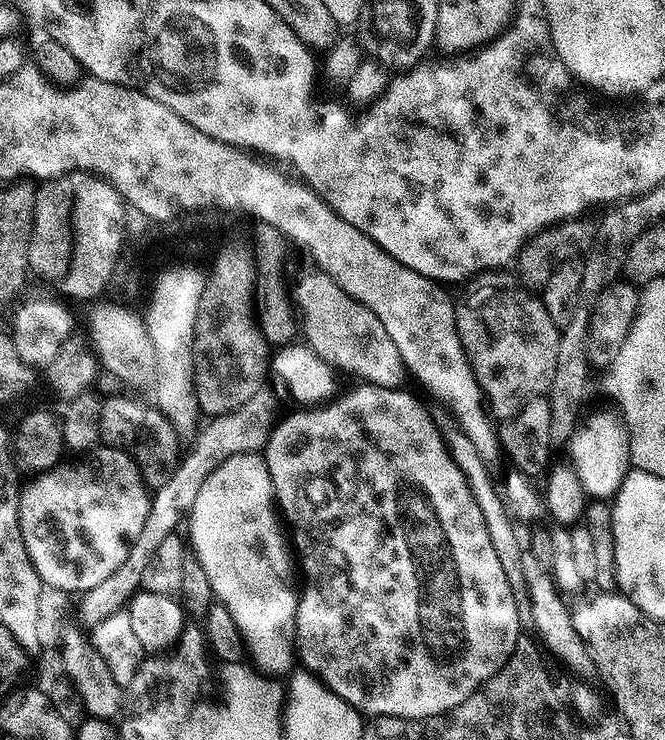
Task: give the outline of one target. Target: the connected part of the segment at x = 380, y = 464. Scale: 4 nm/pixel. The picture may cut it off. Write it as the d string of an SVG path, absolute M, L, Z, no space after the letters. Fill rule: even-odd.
M377 384L359 387L344 398L339 397L325 406L313 410L296 410L300 412L271 429L268 443L262 449L264 461L270 470L274 503L290 533L290 544L299 571L300 568L304 571L304 589L299 589L296 602L298 660L329 691L365 718L393 716L417 720L437 716L466 702L470 694L478 691L512 657L516 642L522 636L518 606L510 590L510 582L506 582L502 562L498 562L498 554L490 542L486 518L482 518L482 510L478 510L478 502L474 502L474 494L470 494L470 486L462 470L458 470L454 458L450 458L444 439L440 437L440 431L432 420L432 412L424 409L423 404L405 390L380 388Z

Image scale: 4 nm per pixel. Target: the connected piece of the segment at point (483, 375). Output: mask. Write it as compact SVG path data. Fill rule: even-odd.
M504 274L475 277L477 288L456 304L456 329L488 412L503 422L514 418L526 402L547 397L562 332L535 291L516 288L515 275L500 275Z

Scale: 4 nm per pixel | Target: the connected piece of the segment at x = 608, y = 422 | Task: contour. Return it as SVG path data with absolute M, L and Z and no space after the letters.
M613 412L585 415L566 445L571 466L578 474L578 482L582 482L584 491L589 497L597 500L608 500L615 496L625 474L630 470L632 455L628 445L628 427L625 426L623 419Z

